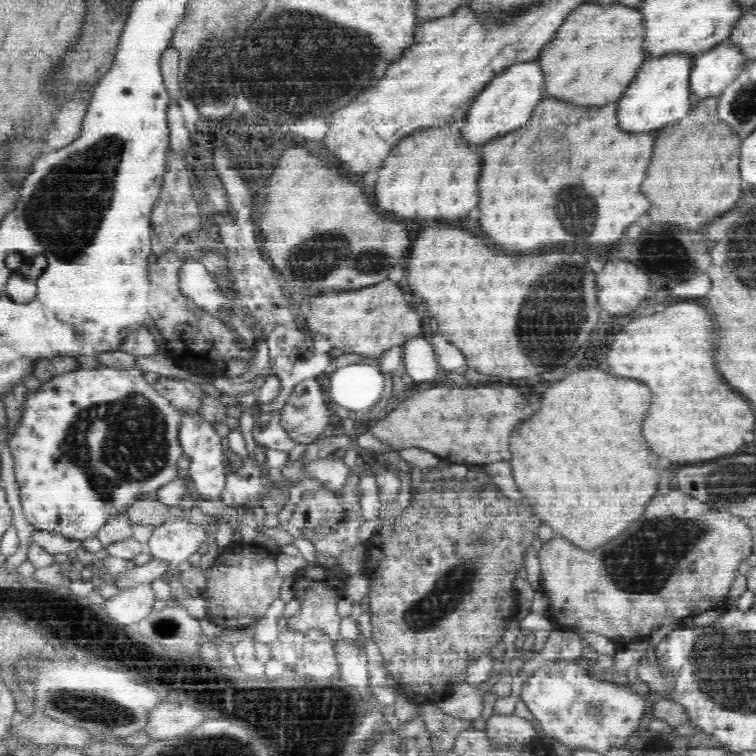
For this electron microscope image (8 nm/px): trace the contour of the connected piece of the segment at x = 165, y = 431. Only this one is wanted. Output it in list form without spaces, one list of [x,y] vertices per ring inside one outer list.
[[[98,366],[92,370],[78,369],[72,373],[54,377],[52,381],[42,383],[42,386],[34,392],[29,392],[22,416],[17,425],[11,430],[8,444],[12,457],[14,457],[14,471],[19,484],[19,497],[26,520],[32,524],[35,530],[46,530],[54,534],[62,535],[72,540],[83,541],[96,537],[98,531],[106,521],[115,514],[125,514],[127,508],[136,502],[140,495],[153,497],[161,486],[172,482],[178,476],[178,459],[185,454],[180,443],[180,428],[182,414],[177,408],[171,406],[166,398],[163,398],[145,380],[142,373],[134,367],[130,369],[118,369],[108,366]]]

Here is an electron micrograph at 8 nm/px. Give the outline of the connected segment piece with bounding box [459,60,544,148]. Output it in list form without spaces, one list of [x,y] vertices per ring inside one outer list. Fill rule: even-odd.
[[[538,60],[509,66],[475,96],[474,102],[467,108],[464,121],[460,123],[459,136],[470,148],[478,148],[493,138],[524,126],[530,120],[534,107],[544,97],[542,86],[542,69],[539,68]]]

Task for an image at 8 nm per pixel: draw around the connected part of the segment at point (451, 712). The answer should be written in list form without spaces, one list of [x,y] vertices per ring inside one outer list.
[[[467,682],[454,686],[450,698],[442,699],[436,703],[437,707],[448,716],[474,720],[481,717],[482,695],[486,692],[487,685],[472,686]]]

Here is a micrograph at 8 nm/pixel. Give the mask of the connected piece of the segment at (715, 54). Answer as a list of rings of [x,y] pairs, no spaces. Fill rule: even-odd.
[[[727,42],[693,57],[688,83],[693,100],[719,96],[738,78],[747,59],[738,48]]]

